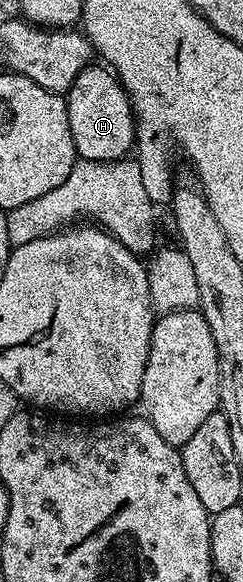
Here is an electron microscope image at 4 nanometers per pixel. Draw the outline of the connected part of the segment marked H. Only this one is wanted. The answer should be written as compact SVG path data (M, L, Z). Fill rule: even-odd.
M99 66L84 67L66 92L70 133L79 158L123 159L133 150L136 141L136 116L119 79L107 66Z

